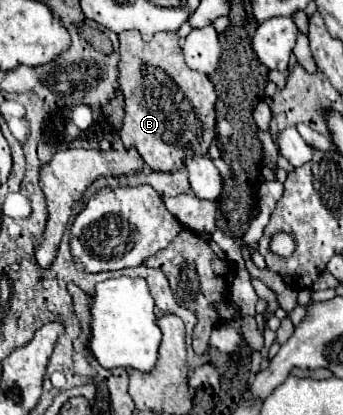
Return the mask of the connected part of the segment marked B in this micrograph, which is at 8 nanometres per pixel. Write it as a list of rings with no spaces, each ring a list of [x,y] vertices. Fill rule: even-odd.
[[[136,29],[118,34],[119,52],[119,91],[125,95],[125,119],[121,141],[127,149],[137,149],[149,169],[169,173],[183,167],[183,159],[195,155],[207,155],[215,141],[215,89],[205,73],[193,71],[183,61],[183,51],[179,47],[177,33],[157,33],[149,43],[141,39]]]

